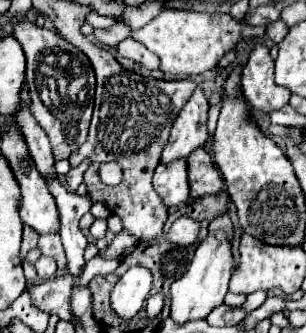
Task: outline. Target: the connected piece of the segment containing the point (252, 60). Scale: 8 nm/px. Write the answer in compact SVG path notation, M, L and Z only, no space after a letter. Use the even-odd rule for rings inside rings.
M256 44L250 50L248 62L242 70L240 90L244 100L260 112L272 112L288 104L290 90L274 82L274 60L266 44Z

